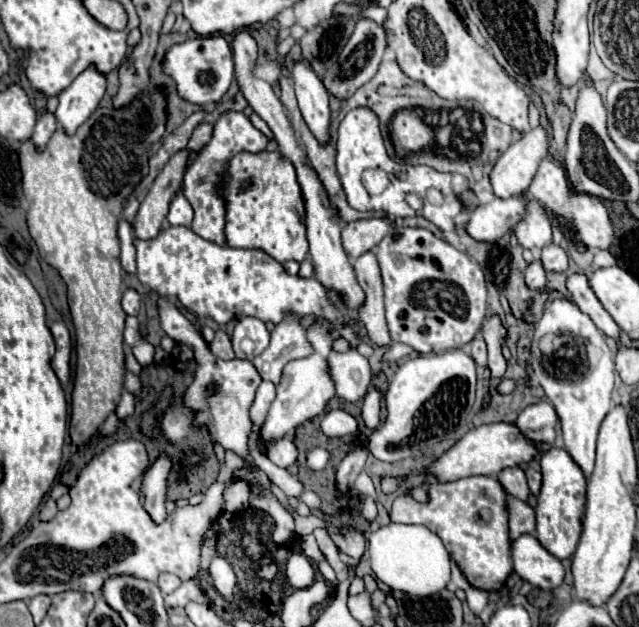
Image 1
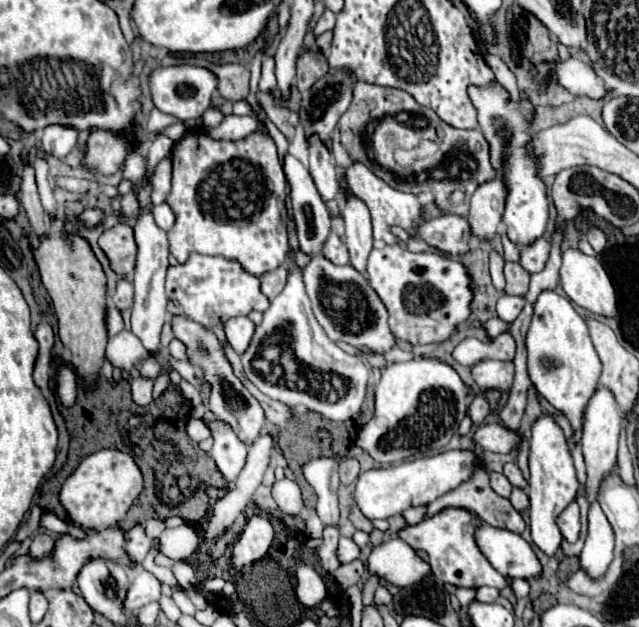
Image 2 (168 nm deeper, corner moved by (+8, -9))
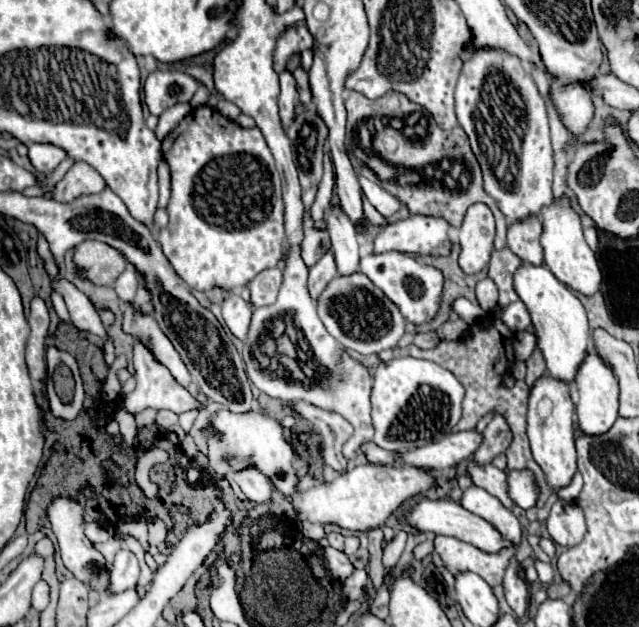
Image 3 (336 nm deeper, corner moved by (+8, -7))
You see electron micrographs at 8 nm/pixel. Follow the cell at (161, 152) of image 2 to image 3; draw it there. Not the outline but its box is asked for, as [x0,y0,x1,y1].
[154,103,192,141]

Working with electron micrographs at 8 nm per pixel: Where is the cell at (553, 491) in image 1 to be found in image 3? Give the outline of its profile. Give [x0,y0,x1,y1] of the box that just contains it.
[528,375,578,491]

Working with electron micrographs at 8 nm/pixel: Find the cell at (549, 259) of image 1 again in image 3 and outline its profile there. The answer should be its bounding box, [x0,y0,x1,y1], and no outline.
[508,217,544,265]

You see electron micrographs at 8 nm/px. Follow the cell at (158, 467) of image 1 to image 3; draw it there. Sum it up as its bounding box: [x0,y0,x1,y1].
[110,549,140,593]

